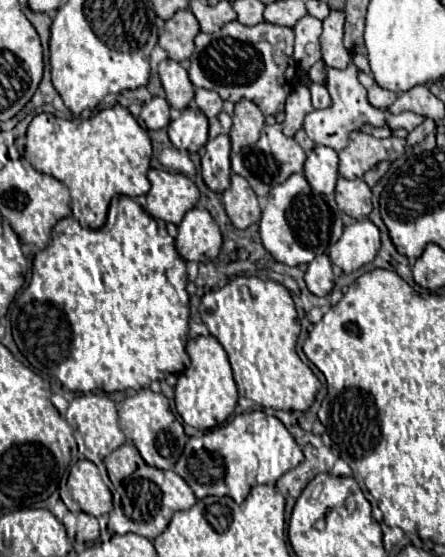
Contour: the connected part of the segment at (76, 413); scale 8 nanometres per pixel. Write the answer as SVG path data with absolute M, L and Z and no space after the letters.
M88 394L88 396L76 396L70 402L70 408L66 412L66 420L74 430L74 438L79 452L88 460L92 460L100 471L103 482L112 492L112 482L110 481L104 464L104 458L112 454L116 448L120 448L126 442L126 436L118 424L118 412L116 404L104 396L104 394Z

